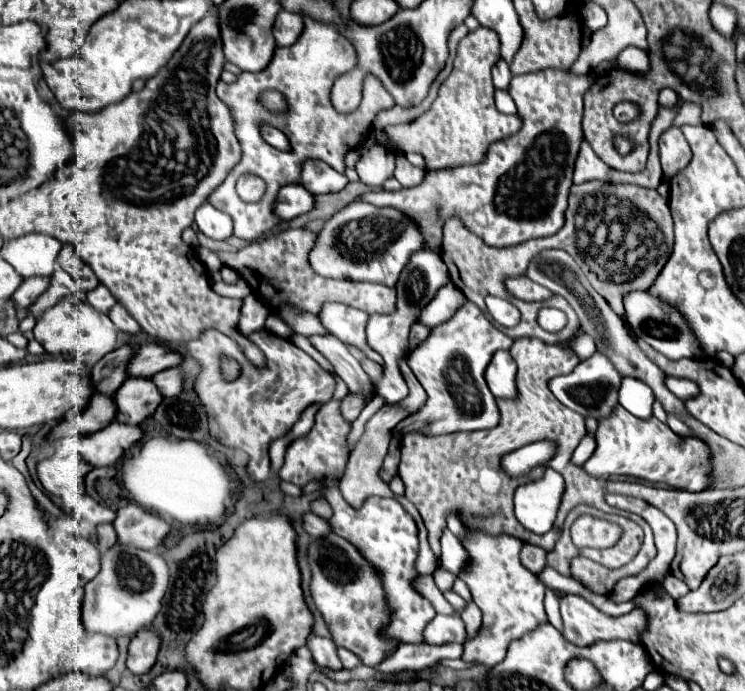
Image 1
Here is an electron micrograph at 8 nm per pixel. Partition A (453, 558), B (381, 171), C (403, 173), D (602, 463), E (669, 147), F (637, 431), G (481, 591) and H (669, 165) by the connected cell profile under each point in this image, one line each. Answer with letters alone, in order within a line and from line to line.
A
B
C
D F
E H
G

